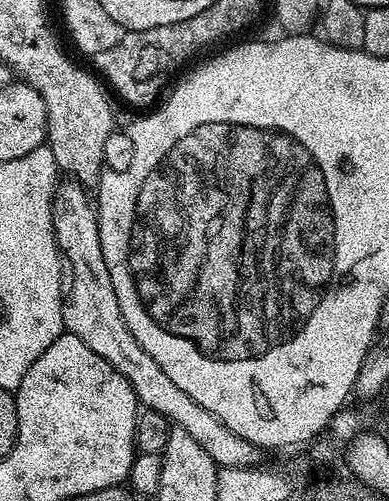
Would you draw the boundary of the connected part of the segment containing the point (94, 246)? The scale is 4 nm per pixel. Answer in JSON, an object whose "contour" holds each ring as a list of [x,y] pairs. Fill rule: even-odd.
{"contour":[[[75,180],[61,181],[52,197],[52,215],[56,243],[70,275],[62,304],[65,331],[78,336],[78,340],[82,340],[86,348],[98,352],[98,356],[102,356],[106,364],[122,372],[122,376],[126,376],[130,388],[136,393],[137,403],[143,409],[162,412],[169,423],[190,432],[190,436],[194,436],[194,440],[198,440],[198,444],[202,444],[202,448],[210,452],[217,467],[246,468],[261,465],[260,447],[230,432],[230,428],[226,428],[226,424],[222,424],[222,420],[218,420],[214,412],[206,412],[202,404],[190,400],[190,396],[186,396],[186,392],[182,392],[182,388],[178,388],[178,384],[174,384],[174,380],[170,380],[170,376],[166,376],[166,372],[158,368],[154,356],[150,356],[150,352],[146,352],[146,348],[142,348],[142,344],[134,340],[134,332],[130,332],[122,316],[122,308],[118,308],[114,280],[110,280],[110,272],[102,256],[102,240],[93,195]]]}

